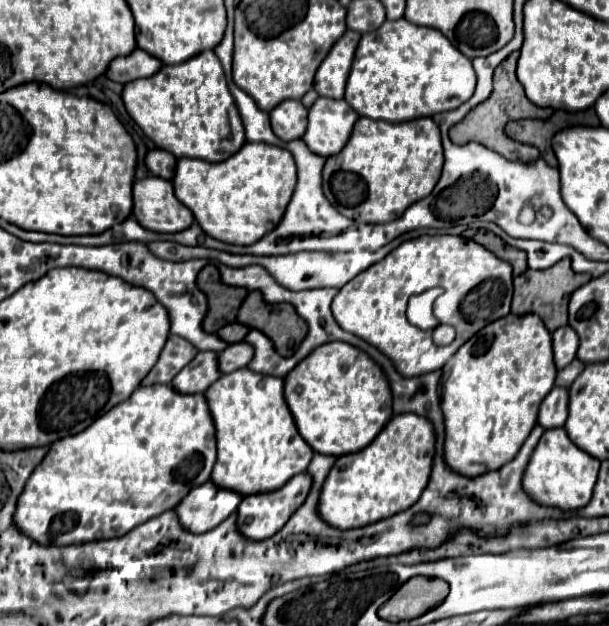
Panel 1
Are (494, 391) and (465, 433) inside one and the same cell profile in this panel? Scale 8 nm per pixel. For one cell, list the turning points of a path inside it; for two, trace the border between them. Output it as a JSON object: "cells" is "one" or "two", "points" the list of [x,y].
{"cells":"one","points":[[481,403]]}

